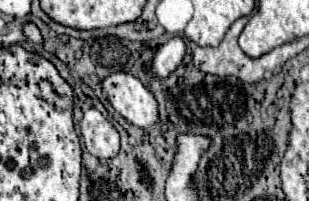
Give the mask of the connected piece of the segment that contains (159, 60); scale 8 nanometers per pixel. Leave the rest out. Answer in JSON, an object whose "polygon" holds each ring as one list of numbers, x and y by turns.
{"polygon":[[172,37,170,41,166,41,156,49,150,65,152,69,148,69,148,73,158,79,166,79,166,75,172,75,178,69,178,65,184,59,184,53,186,53,186,45,182,37]]}

